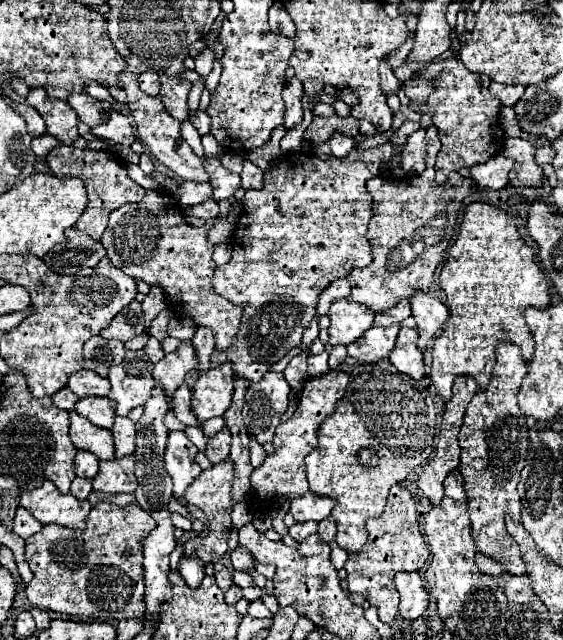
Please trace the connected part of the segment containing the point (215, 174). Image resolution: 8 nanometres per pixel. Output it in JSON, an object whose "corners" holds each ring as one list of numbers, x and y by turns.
{"corners":[[217,158,205,160,205,170,209,174,209,182,213,186,215,200,229,200,241,186,241,176,223,168]]}

